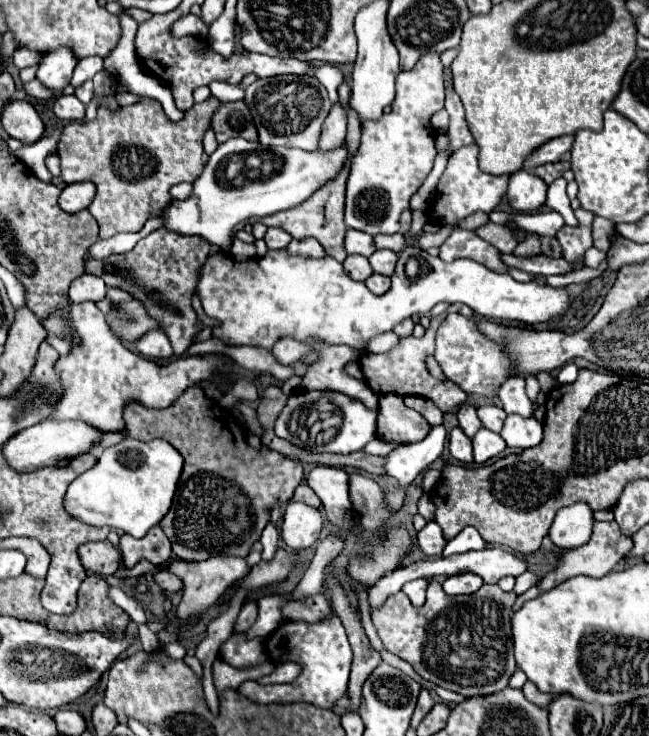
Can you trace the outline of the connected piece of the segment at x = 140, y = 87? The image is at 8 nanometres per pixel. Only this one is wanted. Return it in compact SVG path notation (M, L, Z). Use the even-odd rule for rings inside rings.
M109 2L105 8L107 8L109 12L113 12L113 14L117 14L117 16L121 18L121 26L123 26L123 36L121 36L121 40L119 40L119 46L109 54L109 58L105 58L105 70L113 72L113 74L117 76L117 80L119 80L119 84L125 86L131 94L137 94L137 96L149 96L149 98L159 100L161 106L163 106L163 110L165 110L165 114L167 114L171 120L183 118L183 112L175 108L171 90L169 90L157 76L149 74L149 72L137 62L137 56L135 56L135 44L133 44L133 38L135 38L135 32L137 32L137 22L135 22L133 18L129 18L129 16L123 12L123 6L119 6L117 2Z

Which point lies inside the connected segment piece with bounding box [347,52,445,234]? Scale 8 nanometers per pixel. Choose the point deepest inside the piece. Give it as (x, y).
(396, 154)

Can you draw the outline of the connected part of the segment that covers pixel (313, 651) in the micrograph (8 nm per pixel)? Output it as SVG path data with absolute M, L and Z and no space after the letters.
M337 616L319 622L319 624L305 624L305 622L289 622L285 620L267 640L265 640L267 654L275 662L295 660L303 666L303 672L291 684L269 684L259 686L257 682L245 682L239 686L239 692L245 694L253 702L261 704L289 704L289 702L309 702L319 708L333 708L333 704L345 696L349 686L349 670L351 670L351 646Z

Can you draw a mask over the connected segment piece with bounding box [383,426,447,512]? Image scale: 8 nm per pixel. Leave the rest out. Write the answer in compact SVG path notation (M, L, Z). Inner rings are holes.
M433 426L425 440L409 446L397 446L393 452L385 456L383 464L385 472L399 480L399 490L387 494L387 500L395 512L401 510L405 498L405 486L409 486L421 470L425 470L435 458L441 456L445 440L447 440L445 426Z

